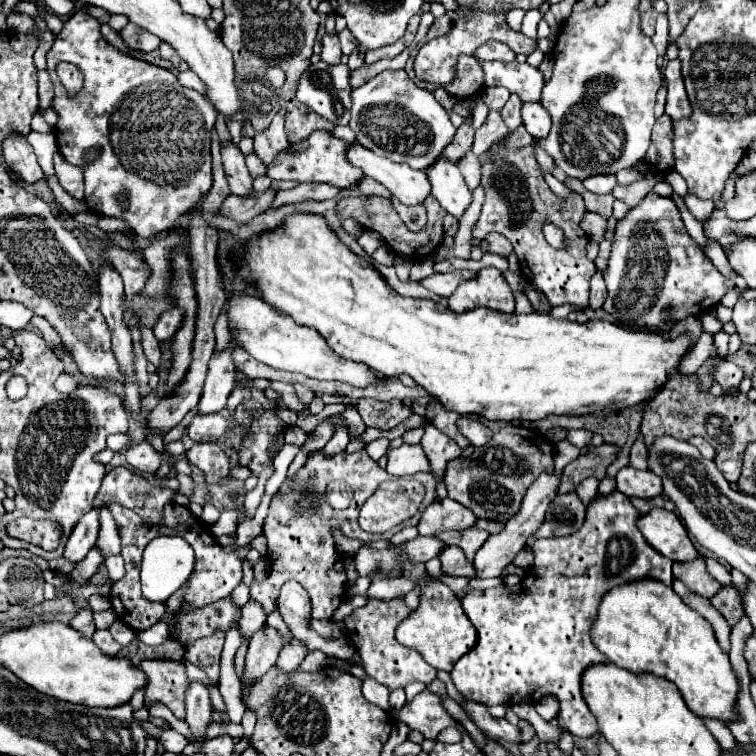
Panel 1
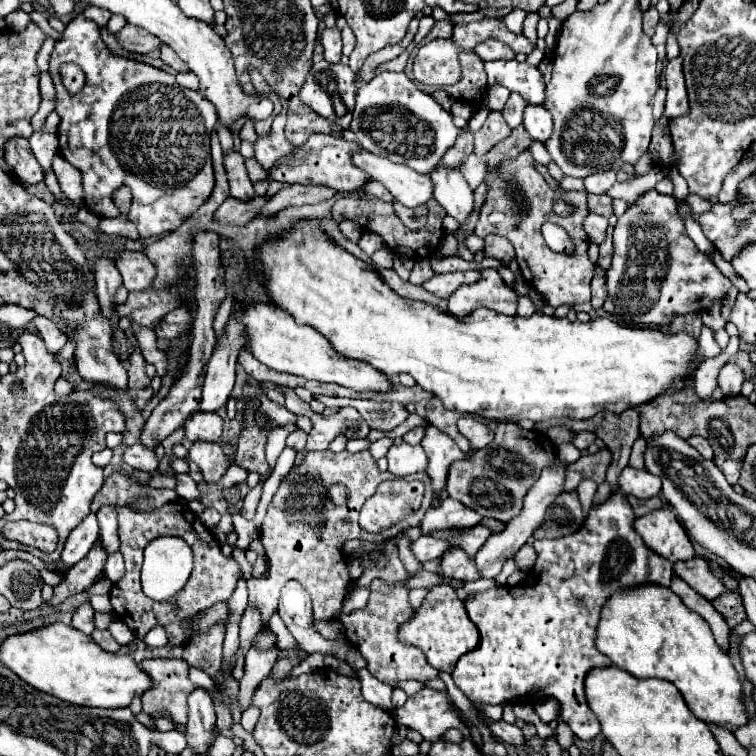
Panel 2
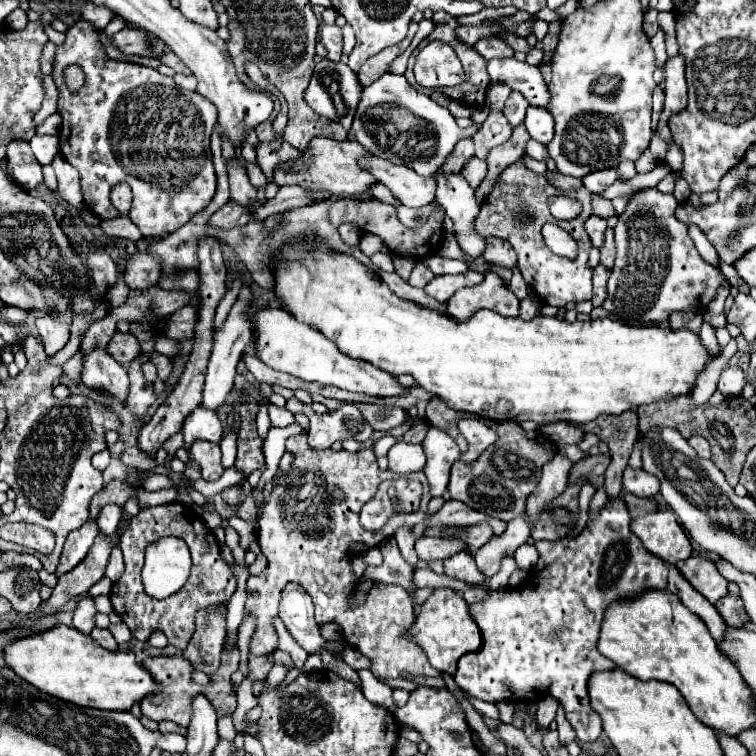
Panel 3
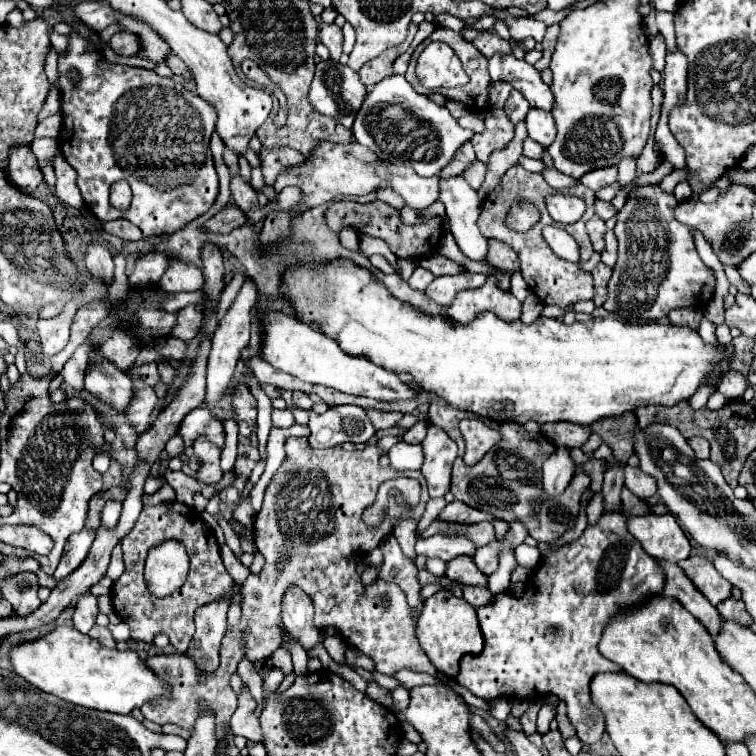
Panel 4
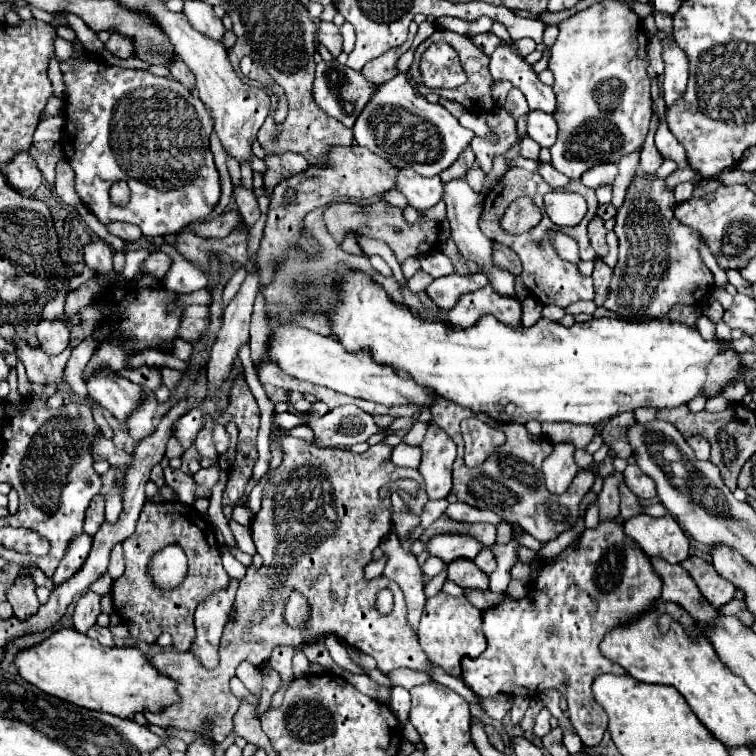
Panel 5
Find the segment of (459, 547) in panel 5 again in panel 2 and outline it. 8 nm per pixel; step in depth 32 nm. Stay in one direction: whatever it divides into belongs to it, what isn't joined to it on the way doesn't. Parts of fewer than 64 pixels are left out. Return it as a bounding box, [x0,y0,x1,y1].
[412,536,454,562]

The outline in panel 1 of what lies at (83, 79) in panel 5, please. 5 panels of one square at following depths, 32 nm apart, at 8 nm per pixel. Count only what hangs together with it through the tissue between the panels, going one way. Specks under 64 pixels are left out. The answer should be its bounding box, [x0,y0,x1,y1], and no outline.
[48,10,216,238]

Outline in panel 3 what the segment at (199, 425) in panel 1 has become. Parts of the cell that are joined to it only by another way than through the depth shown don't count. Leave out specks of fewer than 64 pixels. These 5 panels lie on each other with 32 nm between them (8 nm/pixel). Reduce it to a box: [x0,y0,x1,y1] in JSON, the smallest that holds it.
[180,408,220,444]

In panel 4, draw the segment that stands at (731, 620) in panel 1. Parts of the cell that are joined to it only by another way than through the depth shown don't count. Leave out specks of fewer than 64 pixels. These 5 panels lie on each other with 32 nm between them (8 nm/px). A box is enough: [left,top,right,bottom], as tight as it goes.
[716,598,752,626]

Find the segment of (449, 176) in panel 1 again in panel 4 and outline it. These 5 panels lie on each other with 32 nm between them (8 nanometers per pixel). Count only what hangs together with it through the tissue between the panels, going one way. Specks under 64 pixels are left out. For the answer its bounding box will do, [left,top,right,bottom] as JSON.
[440,176,488,260]

